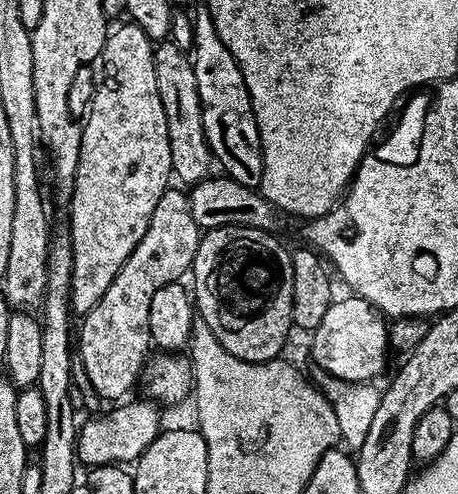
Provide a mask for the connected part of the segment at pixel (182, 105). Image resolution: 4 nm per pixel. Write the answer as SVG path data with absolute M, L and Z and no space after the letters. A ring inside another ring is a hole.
M170 40L154 47L153 72L157 72L157 92L161 92L161 108L165 108L165 124L169 124L169 156L176 179L194 184L203 182L212 173L213 155L203 127L201 94L197 92L195 66L188 51L179 50Z

